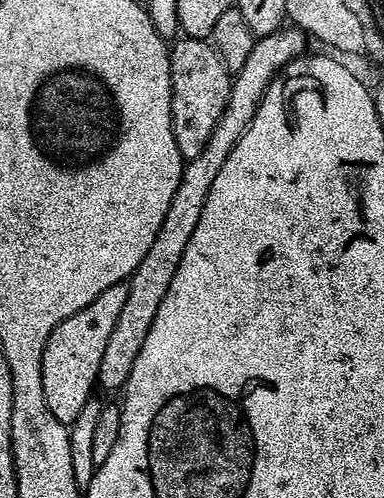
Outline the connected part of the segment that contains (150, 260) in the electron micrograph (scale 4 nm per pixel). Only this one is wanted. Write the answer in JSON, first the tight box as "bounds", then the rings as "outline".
{"bounds":[98,27,305,391],"outline":[[[280,27],[275,32],[265,32],[253,44],[246,63],[242,63],[242,67],[235,70],[228,102],[214,131],[210,131],[210,139],[198,151],[198,155],[185,160],[180,182],[173,193],[173,198],[170,199],[161,226],[158,227],[149,250],[142,255],[142,261],[126,282],[128,287],[126,303],[118,315],[118,323],[114,323],[114,331],[110,331],[110,343],[106,343],[106,351],[100,364],[98,385],[101,390],[104,388],[120,391],[127,385],[128,376],[134,367],[134,359],[138,359],[138,351],[146,339],[146,331],[152,326],[154,315],[158,313],[158,307],[170,287],[170,279],[174,279],[174,271],[178,271],[178,263],[186,251],[186,243],[190,243],[190,235],[194,235],[194,227],[198,227],[202,207],[206,207],[206,195],[210,195],[210,187],[218,176],[218,171],[222,171],[226,155],[230,155],[230,151],[254,119],[254,115],[260,109],[260,100],[264,98],[264,92],[268,90],[269,85],[276,80],[285,65],[305,52],[305,34],[296,27],[286,28]]]}

